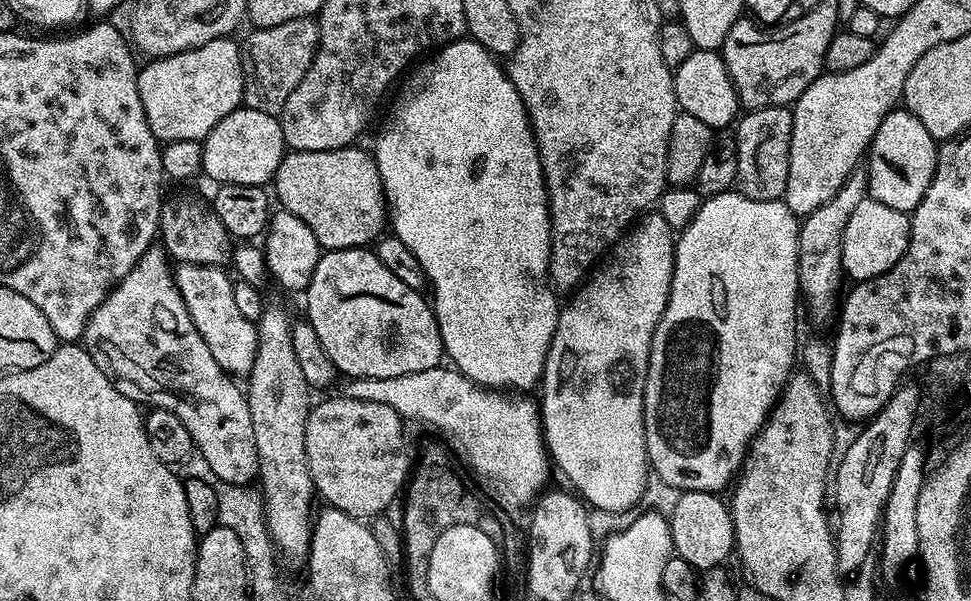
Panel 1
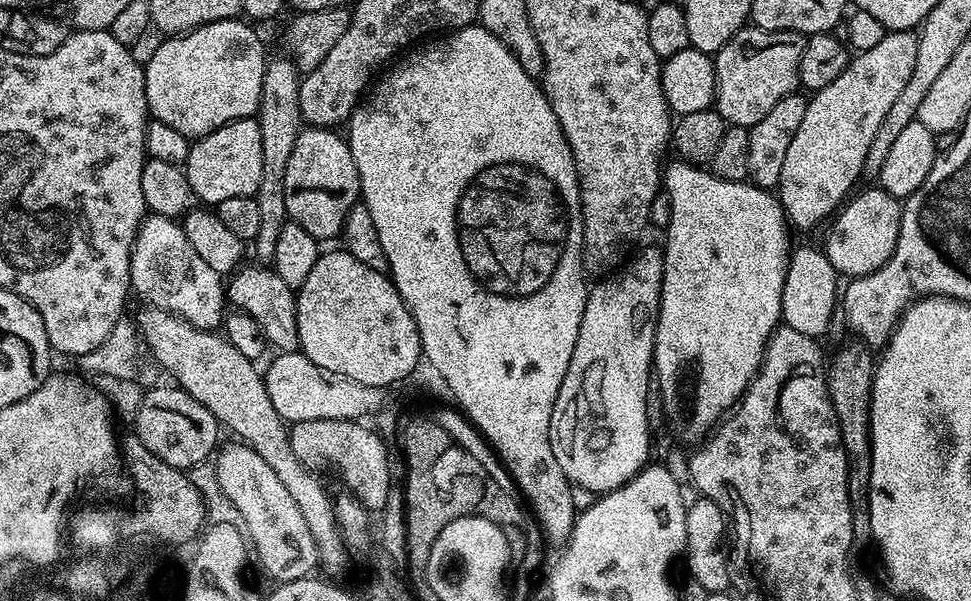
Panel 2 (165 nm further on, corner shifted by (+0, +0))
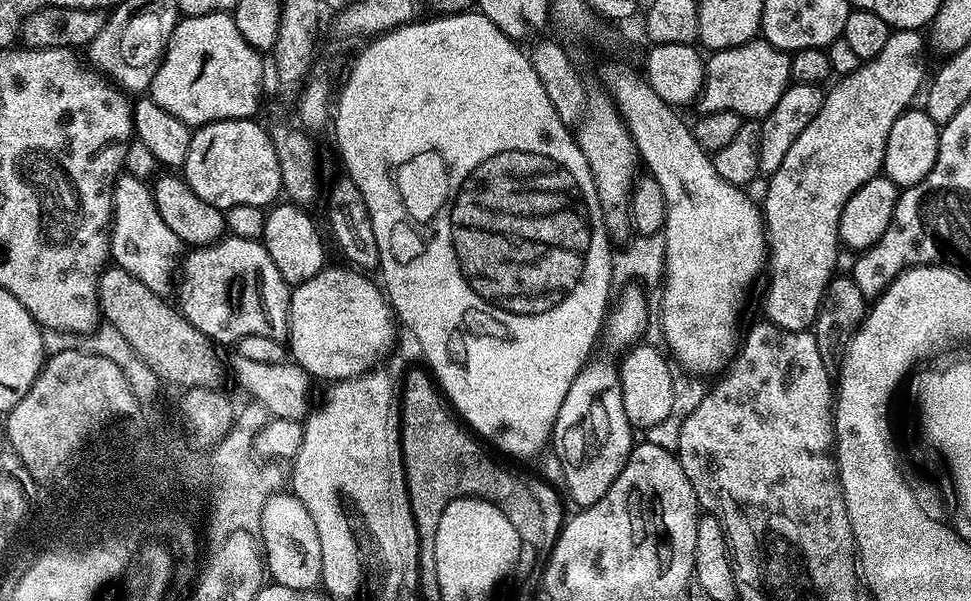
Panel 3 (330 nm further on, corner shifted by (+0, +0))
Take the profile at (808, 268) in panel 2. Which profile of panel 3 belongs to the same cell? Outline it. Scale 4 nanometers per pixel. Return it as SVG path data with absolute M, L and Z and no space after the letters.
M901 28L893 31L891 36L886 39L886 46L883 46L876 57L872 60L863 61L860 67L848 76L839 77L836 80L837 84L832 89L829 87L825 91L822 110L818 110L818 114L814 114L814 122L810 122L810 126L806 126L806 130L802 130L802 134L798 134L794 146L790 146L790 150L787 152L786 158L782 158L782 166L778 166L778 170L771 173L769 180L772 181L769 182L768 189L764 192L764 204L762 203L762 215L766 229L766 277L768 276L768 293L764 296L764 312L768 315L765 317L771 323L778 325L779 328L803 332L811 329L816 321L816 315L819 314L824 292L836 272L836 253L842 244L840 238L842 210L846 206L846 202L850 202L850 194L854 194L854 190L866 186L866 182L870 182L874 177L881 175L884 166L884 155L886 154L886 138L890 134L890 126L894 126L894 122L898 122L900 115L908 111L910 105L915 101L912 99L916 95L919 97L922 89L925 87L924 44L926 48L926 40L925 37L923 40L920 35L919 31L911 28Z

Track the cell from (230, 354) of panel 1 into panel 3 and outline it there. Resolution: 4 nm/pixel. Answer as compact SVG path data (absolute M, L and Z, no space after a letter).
M129 174L117 175L112 190L112 216L110 219L110 256L115 267L134 274L134 278L141 280L147 288L165 290L164 288L170 287L171 284L173 287L174 264L172 268L172 259L176 255L178 255L177 257L181 255L180 249L182 249L181 240L166 226L158 212L153 189L138 177Z

